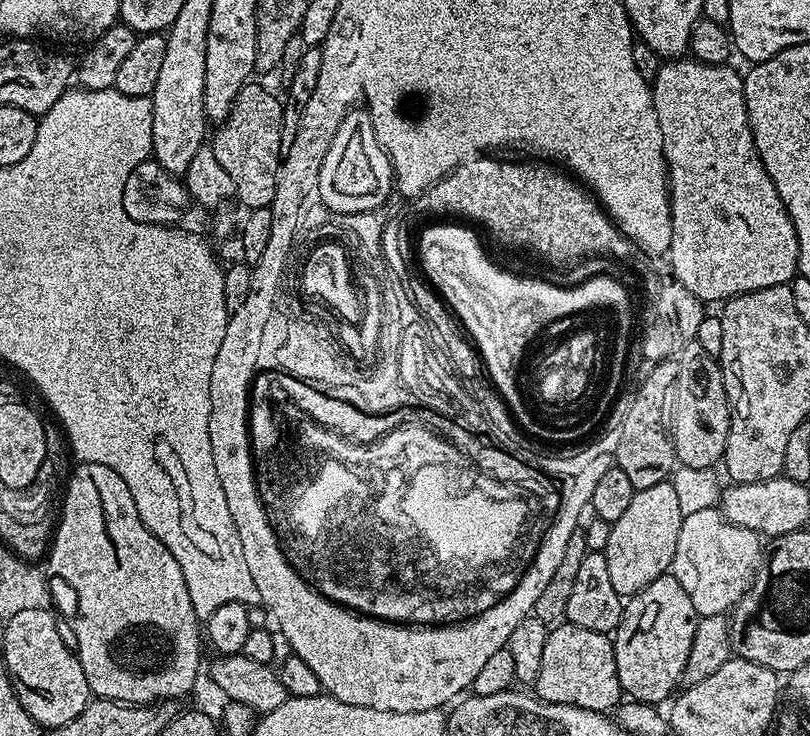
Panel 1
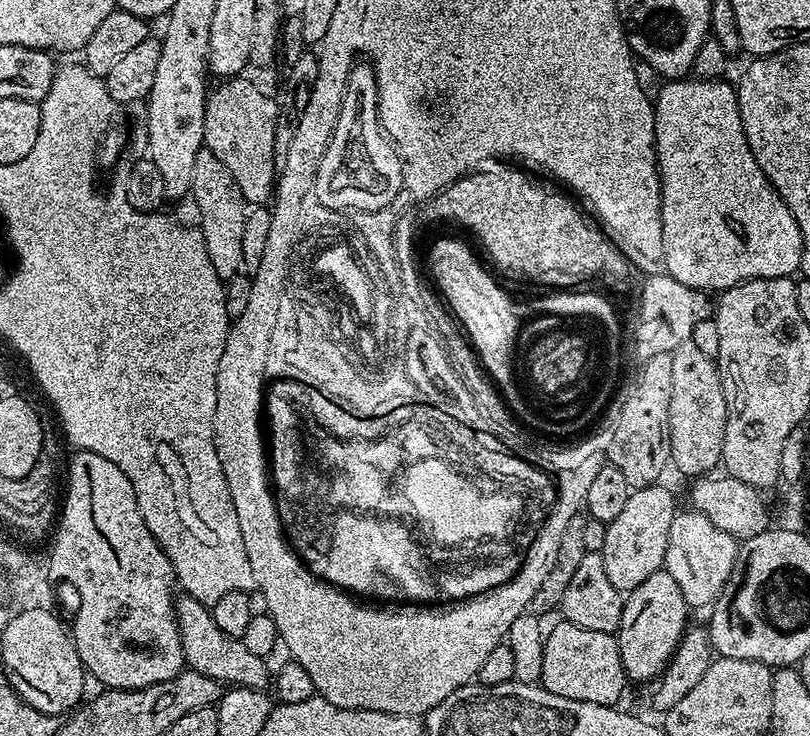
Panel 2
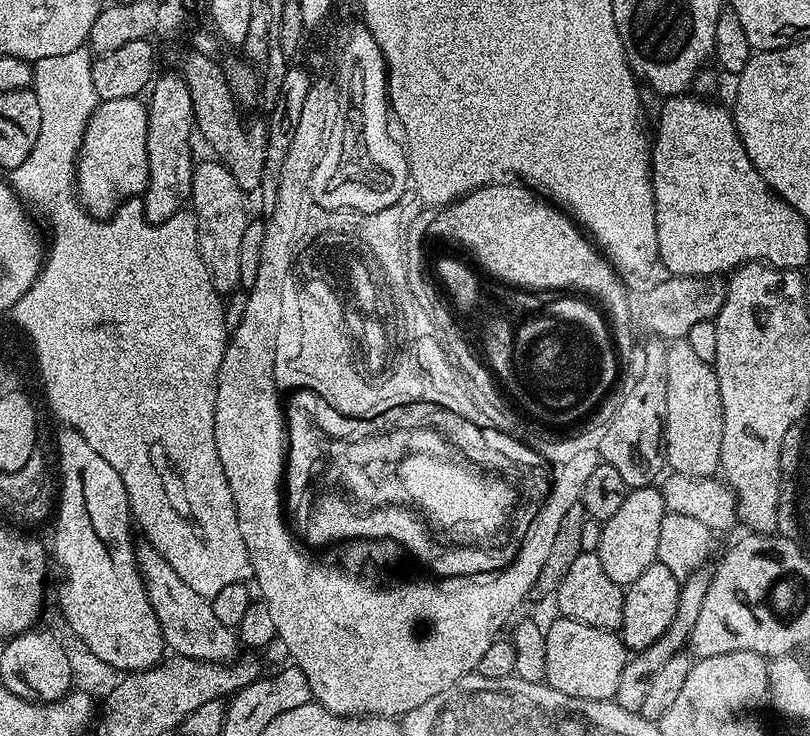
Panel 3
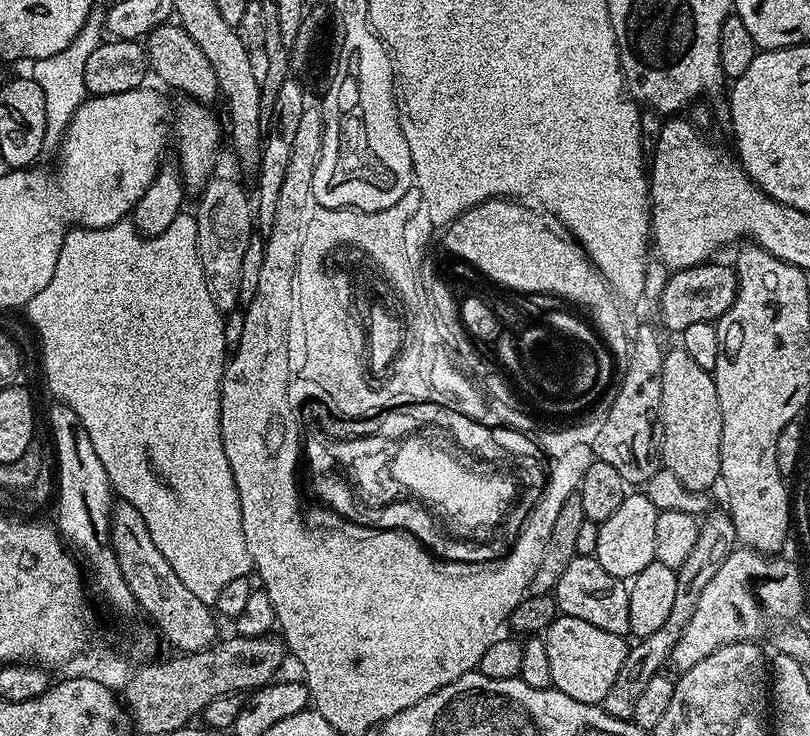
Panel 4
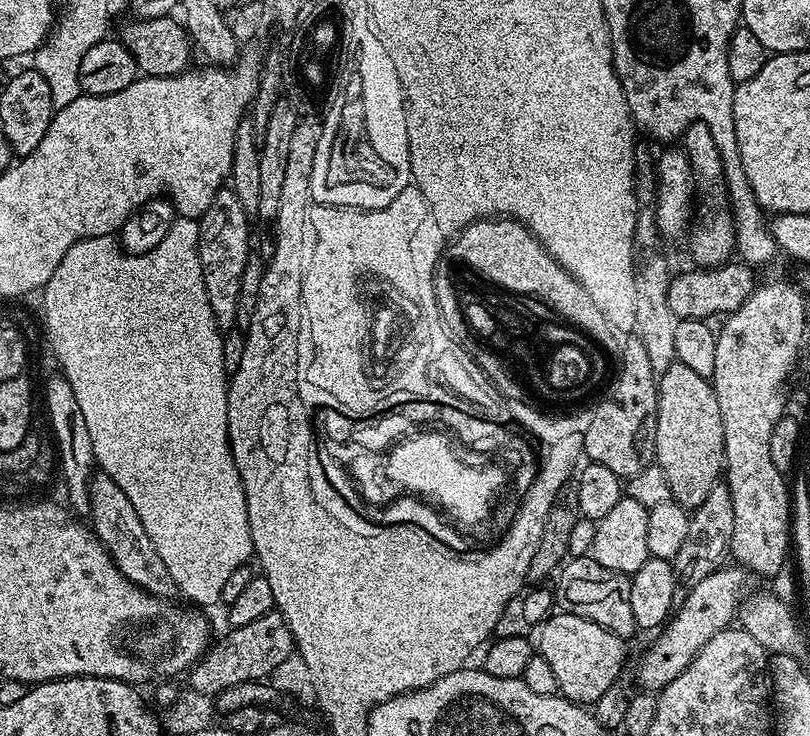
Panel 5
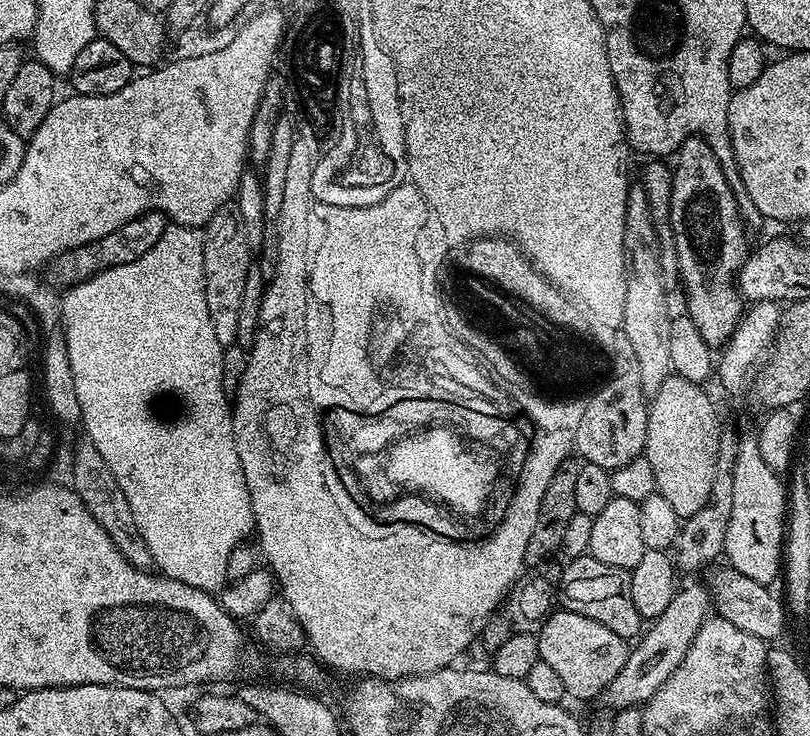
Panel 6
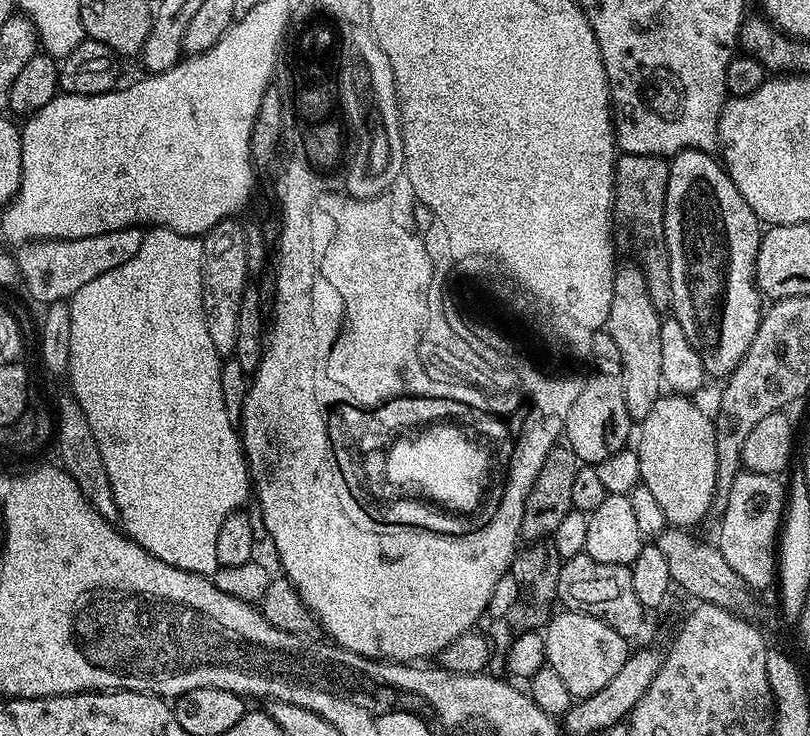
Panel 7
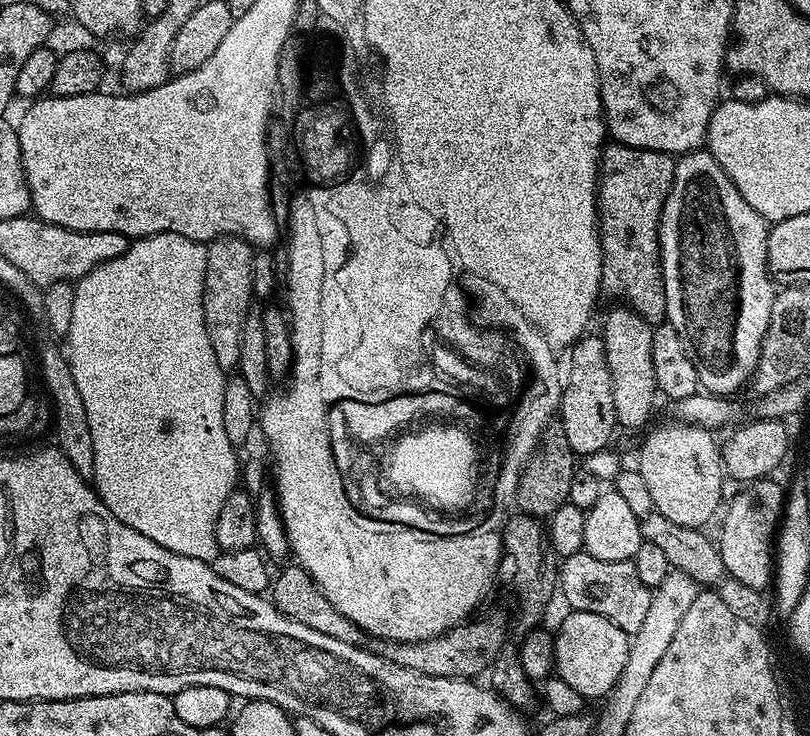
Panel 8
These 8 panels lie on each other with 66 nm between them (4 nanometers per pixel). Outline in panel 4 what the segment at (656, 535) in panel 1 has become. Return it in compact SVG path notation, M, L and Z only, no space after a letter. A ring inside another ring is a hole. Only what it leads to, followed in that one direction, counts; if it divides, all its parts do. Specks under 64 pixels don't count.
M632 490L625 495L622 506L618 506L614 514L610 514L610 518L599 521L595 558L602 566L602 570L606 570L606 574L614 574L619 580L628 582L652 564L656 559L654 533L659 513L660 510L648 495L640 490Z

